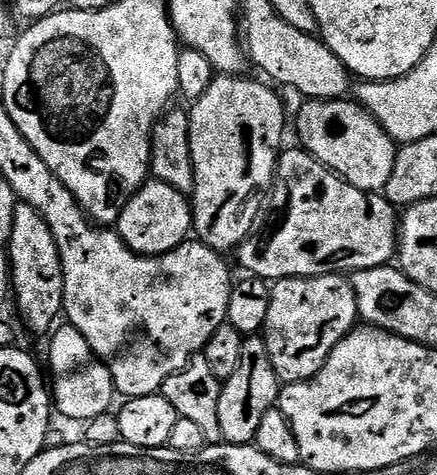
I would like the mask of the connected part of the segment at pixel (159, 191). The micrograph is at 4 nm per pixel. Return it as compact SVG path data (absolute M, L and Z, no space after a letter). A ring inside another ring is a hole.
M152 178L133 195L131 202L123 206L115 225L115 231L121 241L132 252L140 256L162 256L175 250L184 240L190 239L193 232L193 209L190 197L179 190L171 190L167 182Z

